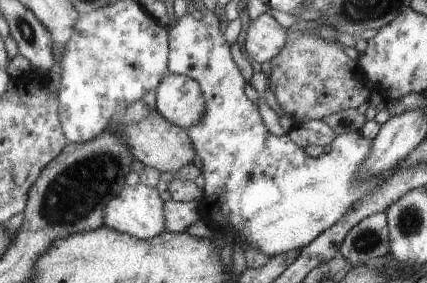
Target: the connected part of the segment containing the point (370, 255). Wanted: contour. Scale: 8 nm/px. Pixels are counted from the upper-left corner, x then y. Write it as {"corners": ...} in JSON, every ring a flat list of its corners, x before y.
{"corners":[[375,212,358,221,345,234,339,253,351,265,375,262,388,253,385,212]]}

